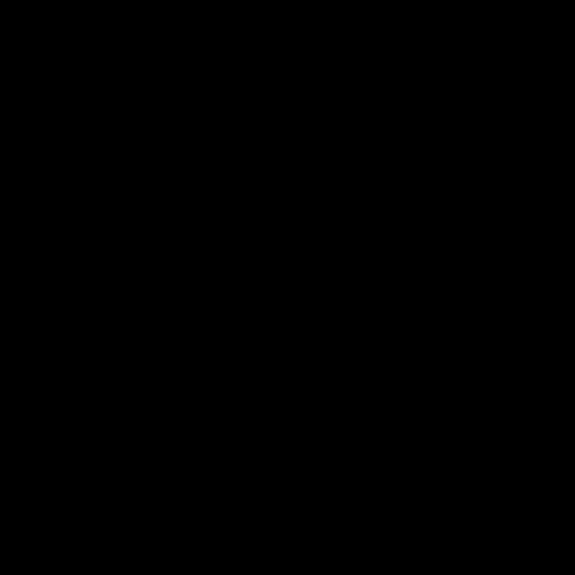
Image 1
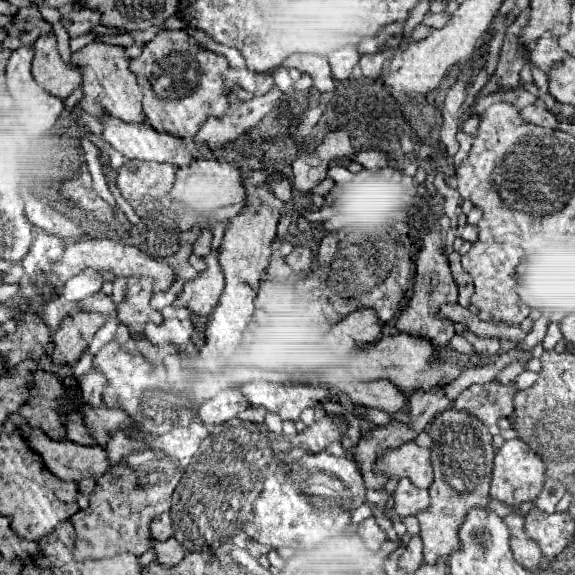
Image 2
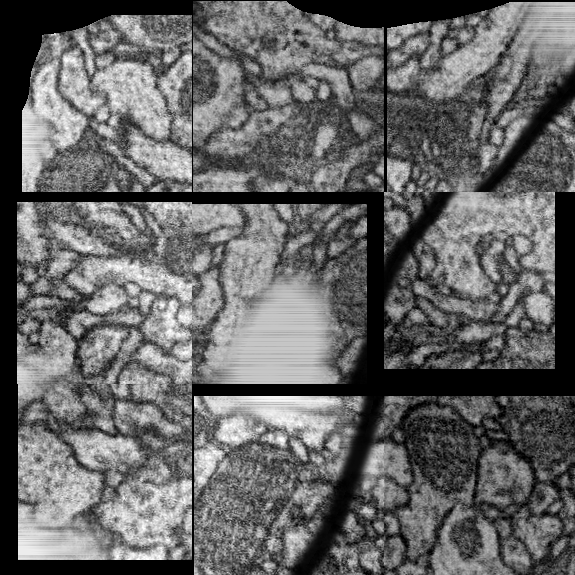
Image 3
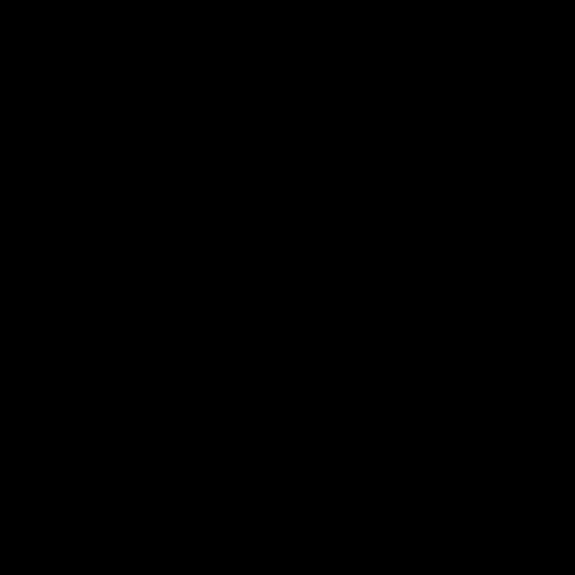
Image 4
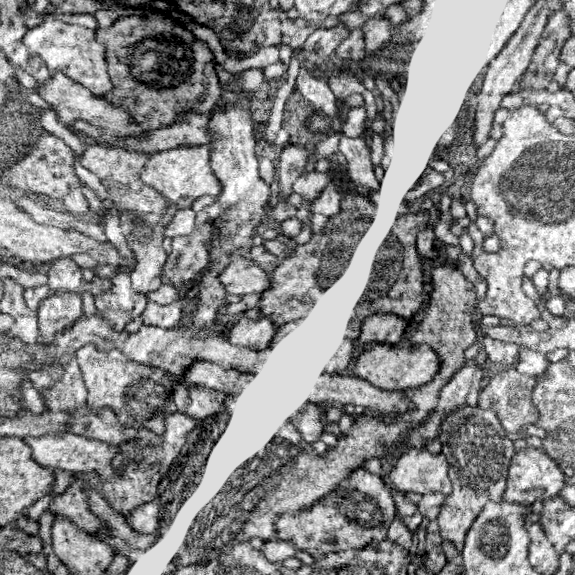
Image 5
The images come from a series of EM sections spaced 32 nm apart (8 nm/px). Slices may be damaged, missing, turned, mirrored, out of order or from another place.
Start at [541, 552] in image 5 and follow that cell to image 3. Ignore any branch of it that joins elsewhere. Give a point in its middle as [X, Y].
[515, 554]

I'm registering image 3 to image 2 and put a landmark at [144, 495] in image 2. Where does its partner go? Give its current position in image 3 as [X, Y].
[175, 487]

